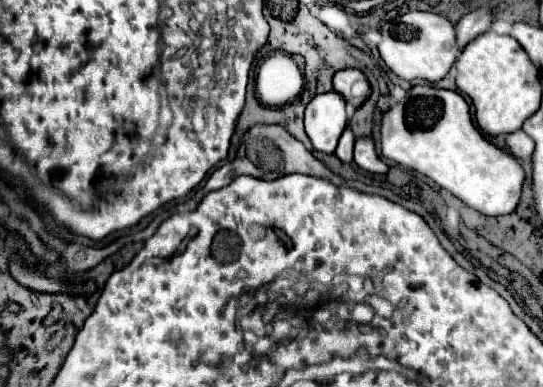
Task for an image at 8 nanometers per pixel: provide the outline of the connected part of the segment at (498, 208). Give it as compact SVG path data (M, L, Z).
M415 85L405 101L391 105L391 109L383 115L381 149L387 159L431 177L439 187L451 191L465 205L477 209L483 215L509 215L519 205L521 189L525 183L523 167L517 163L515 157L511 157L509 151L495 147L479 131L469 113L469 103L457 91L437 89L429 85Z

